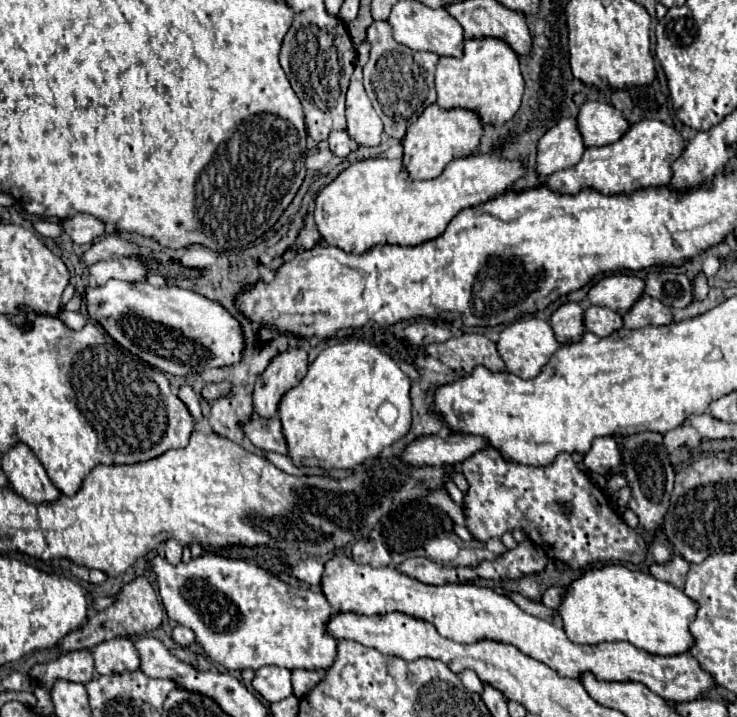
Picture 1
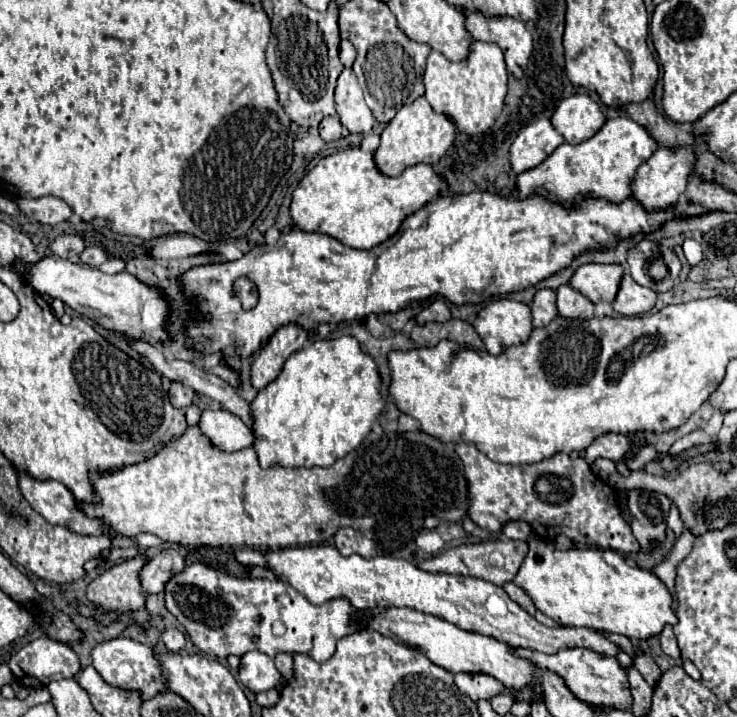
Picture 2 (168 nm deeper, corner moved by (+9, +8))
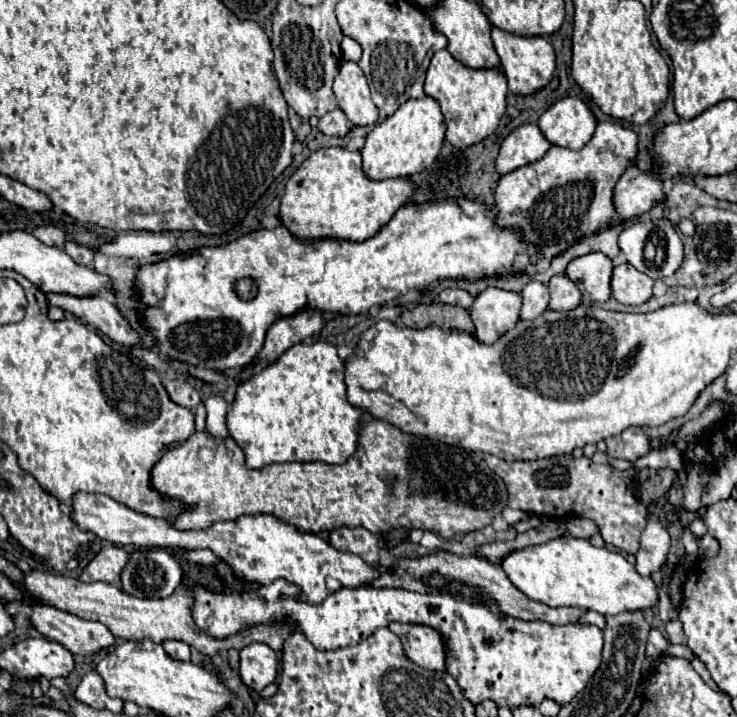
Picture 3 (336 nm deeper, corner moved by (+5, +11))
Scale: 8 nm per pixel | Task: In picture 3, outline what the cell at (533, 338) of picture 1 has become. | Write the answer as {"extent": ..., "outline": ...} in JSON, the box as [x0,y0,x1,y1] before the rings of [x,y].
{"extent":[469,287,523,345],"outline":[[[487,287],[471,305],[469,313],[475,323],[475,337],[485,345],[493,345],[497,337],[507,333],[519,321],[523,297],[521,293]]]}

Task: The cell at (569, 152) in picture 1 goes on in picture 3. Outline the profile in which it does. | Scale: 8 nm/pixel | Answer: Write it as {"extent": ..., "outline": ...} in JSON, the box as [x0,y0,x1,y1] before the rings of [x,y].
{"extent":[495,123,553,175],"outline":[[[527,123],[511,131],[505,141],[501,143],[499,157],[495,161],[497,171],[501,175],[511,173],[523,165],[535,163],[543,159],[543,155],[551,149],[553,145],[543,137],[543,131],[535,123]]]}

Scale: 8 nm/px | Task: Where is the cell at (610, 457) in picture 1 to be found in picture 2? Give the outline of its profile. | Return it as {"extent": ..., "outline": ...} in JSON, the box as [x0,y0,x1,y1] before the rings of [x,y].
{"extent":[585,434,629,464],"outline":[[[605,434],[593,440],[585,452],[587,464],[593,464],[593,460],[597,458],[609,458],[613,462],[619,462],[629,452],[629,438],[623,434]]]}

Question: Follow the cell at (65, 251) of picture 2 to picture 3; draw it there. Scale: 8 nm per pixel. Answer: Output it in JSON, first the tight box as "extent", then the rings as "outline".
{"extent":[33,227,67,249],"outline":[[[37,227],[37,229],[33,231],[33,235],[35,235],[41,243],[53,245],[53,247],[59,247],[59,249],[63,249],[63,247],[65,247],[65,241],[67,241],[65,231],[59,229],[59,227]]]}

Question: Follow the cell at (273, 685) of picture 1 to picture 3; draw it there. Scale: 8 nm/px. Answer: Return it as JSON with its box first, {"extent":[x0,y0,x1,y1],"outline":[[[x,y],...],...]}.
{"extent":[241,643,279,693],"outline":[[[251,643],[241,649],[241,679],[243,683],[261,693],[269,683],[275,681],[279,667],[277,653],[267,643]]]}

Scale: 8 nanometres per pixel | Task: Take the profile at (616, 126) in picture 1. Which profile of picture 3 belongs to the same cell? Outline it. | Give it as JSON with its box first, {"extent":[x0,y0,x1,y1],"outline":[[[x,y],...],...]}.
{"extent":[537,97,597,149],"outline":[[[565,97],[551,105],[537,125],[553,145],[581,149],[593,137],[597,119],[583,99]]]}

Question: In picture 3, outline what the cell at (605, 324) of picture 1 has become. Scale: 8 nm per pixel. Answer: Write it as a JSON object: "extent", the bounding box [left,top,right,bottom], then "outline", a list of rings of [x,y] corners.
{"extent":[547,275,581,311],"outline":[[[557,275],[549,281],[547,287],[549,287],[549,293],[551,293],[549,309],[553,309],[553,311],[571,311],[571,309],[581,305],[581,293],[569,277]]]}

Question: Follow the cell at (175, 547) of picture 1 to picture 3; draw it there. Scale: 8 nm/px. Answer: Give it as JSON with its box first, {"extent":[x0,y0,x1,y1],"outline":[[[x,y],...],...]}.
{"extent":[81,545,127,585],"outline":[[[107,545],[81,573],[83,583],[103,581],[111,585],[119,585],[119,573],[123,573],[123,565],[127,565],[127,551],[117,545]]]}

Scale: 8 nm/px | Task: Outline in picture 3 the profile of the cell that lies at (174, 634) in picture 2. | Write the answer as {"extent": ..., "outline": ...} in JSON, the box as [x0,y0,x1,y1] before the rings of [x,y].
{"extent":[163,641,189,661],"outline":[[[163,641],[163,649],[179,661],[187,661],[189,659],[189,645],[183,641]]]}

